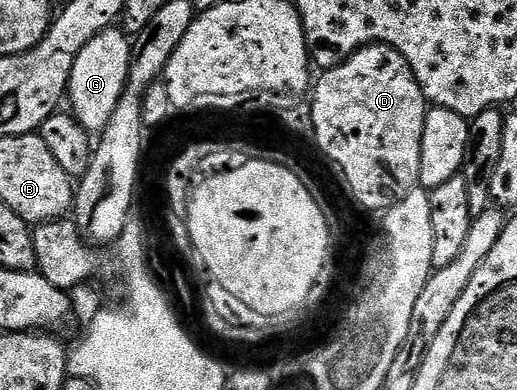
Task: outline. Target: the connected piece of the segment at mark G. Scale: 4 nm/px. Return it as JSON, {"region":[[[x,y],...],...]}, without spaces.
{"region":[[[117,26],[104,28],[95,34],[95,38],[91,38],[91,42],[87,42],[87,46],[83,46],[83,50],[79,50],[75,66],[71,66],[67,100],[73,103],[72,115],[90,134],[100,134],[111,114],[115,114],[115,106],[119,106],[119,98],[129,77],[129,65],[134,57],[135,48],[130,37]]]}

